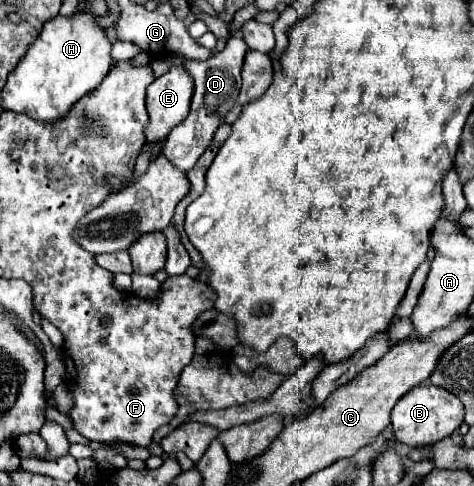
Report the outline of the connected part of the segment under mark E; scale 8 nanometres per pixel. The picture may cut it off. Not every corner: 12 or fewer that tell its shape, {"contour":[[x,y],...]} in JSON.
{"contour":[[179,66],[147,88],[147,142],[189,114],[193,78]]}

